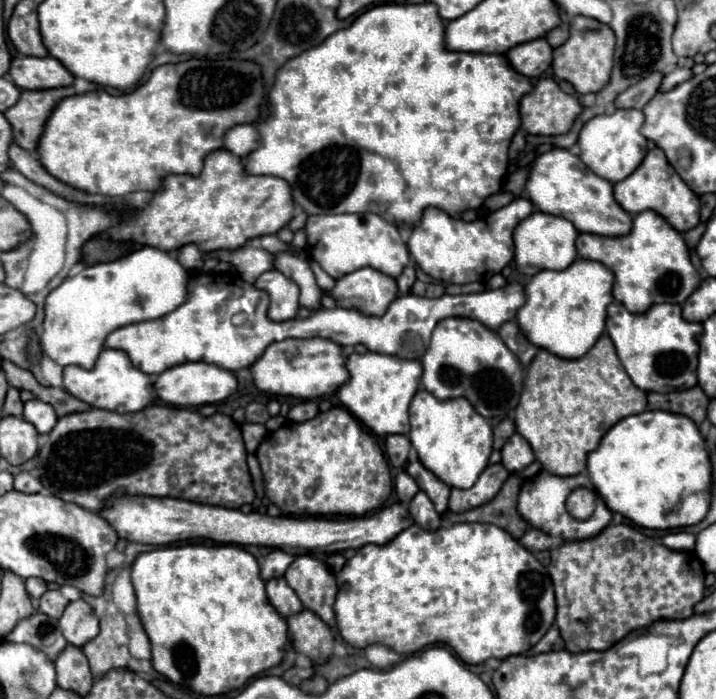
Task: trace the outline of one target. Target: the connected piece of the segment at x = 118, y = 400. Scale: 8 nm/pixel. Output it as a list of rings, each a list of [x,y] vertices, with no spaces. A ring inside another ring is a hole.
[[[102,349],[100,357],[96,359],[96,365],[92,369],[82,369],[76,365],[64,367],[64,389],[72,397],[76,397],[92,407],[116,411],[116,413],[142,411],[154,399],[152,377],[146,373],[140,373],[140,369],[136,369],[128,361],[128,355],[120,353],[116,349]]]

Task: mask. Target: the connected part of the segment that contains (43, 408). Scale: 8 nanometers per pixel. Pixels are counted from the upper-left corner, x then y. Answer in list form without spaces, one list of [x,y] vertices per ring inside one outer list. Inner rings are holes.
[[[32,399],[32,401],[26,401],[26,403],[24,403],[24,413],[22,413],[22,417],[24,417],[28,423],[32,423],[32,425],[36,427],[36,431],[42,433],[42,435],[44,435],[44,433],[50,433],[52,427],[56,425],[56,421],[58,421],[52,405],[42,403],[42,401],[38,401],[38,399]]]

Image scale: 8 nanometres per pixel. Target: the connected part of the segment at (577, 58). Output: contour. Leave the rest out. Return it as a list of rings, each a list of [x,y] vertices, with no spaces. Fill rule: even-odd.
[[[576,15],[570,21],[570,37],[564,45],[554,49],[552,69],[556,79],[564,79],[574,85],[578,93],[598,93],[610,81],[612,55],[614,55],[614,31],[596,19]]]

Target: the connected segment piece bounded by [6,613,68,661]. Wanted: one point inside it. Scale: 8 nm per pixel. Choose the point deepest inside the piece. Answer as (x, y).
(42, 632)

